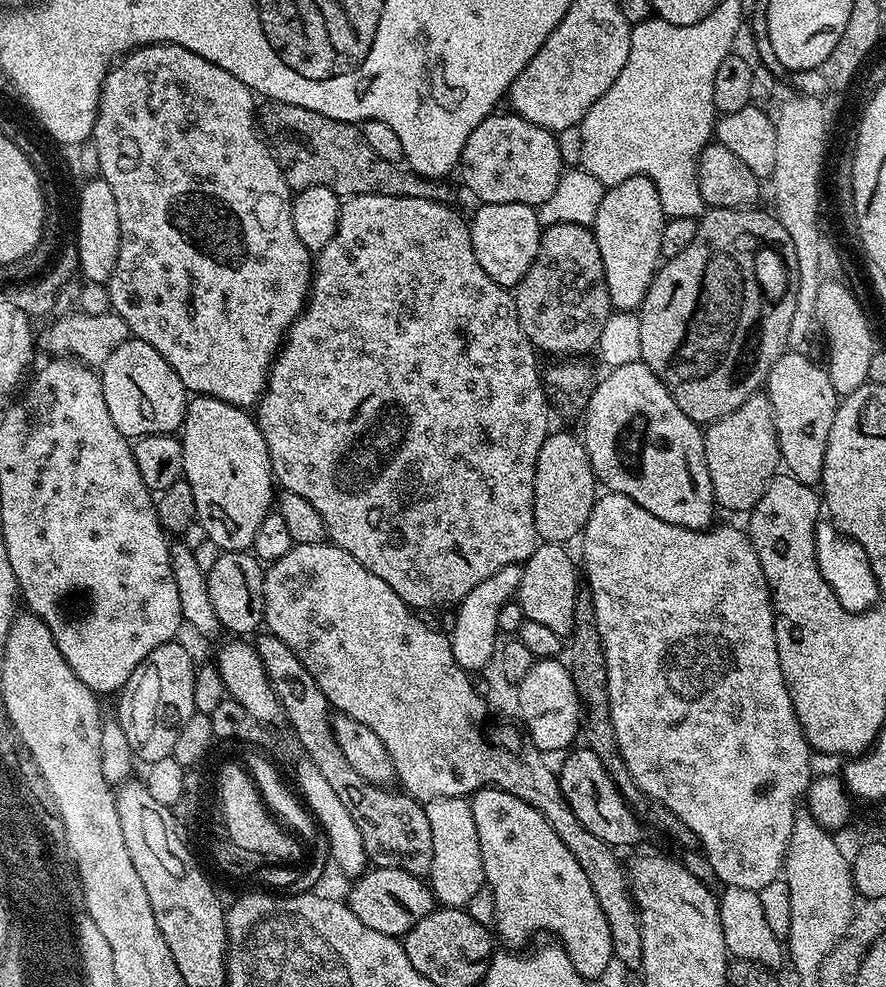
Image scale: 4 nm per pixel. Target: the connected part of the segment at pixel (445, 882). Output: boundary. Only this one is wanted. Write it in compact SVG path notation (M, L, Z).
M463 796L434 798L424 804L432 838L432 895L445 908L464 908L485 887L482 850L478 846L478 826L474 826L472 805Z

